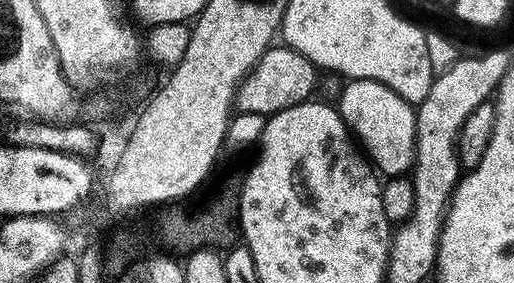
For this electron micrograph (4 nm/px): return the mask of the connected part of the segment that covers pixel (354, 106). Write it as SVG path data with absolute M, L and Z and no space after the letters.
M348 80L345 85L338 111L349 132L385 177L403 177L416 162L416 108L382 82Z

